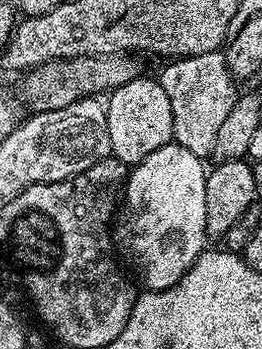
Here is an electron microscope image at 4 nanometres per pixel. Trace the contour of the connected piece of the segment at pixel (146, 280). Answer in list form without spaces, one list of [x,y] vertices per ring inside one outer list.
[[[174,140],[167,146],[158,148],[158,152],[150,152],[142,161],[131,167],[122,191],[122,213],[112,230],[112,241],[119,257],[132,265],[131,273],[138,279],[139,285],[145,291],[165,290],[182,276],[198,260],[198,256],[206,248],[204,238],[209,237],[206,228],[206,173],[205,163],[194,152],[182,148]]]

